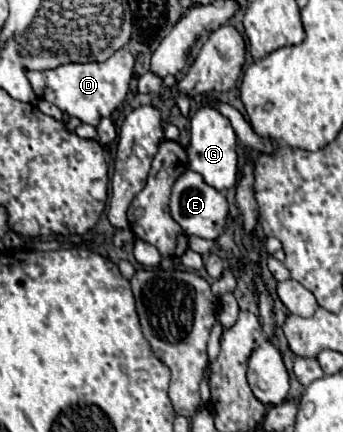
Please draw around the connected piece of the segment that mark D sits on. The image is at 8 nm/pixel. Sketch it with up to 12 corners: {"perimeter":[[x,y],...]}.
{"perimeter":[[134,55],[28,71],[40,99],[98,127],[126,99]]}

